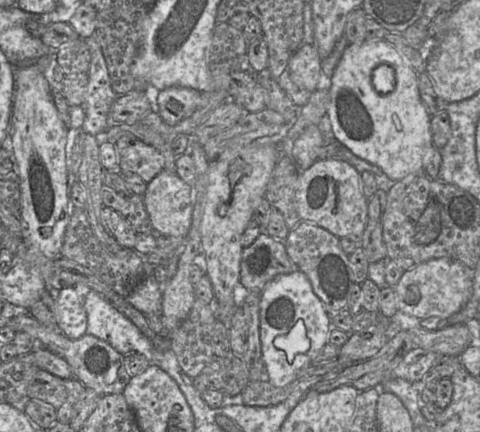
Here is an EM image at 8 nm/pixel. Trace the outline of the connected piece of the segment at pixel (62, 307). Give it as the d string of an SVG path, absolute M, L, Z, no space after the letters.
M73 287L55 293L57 329L66 337L76 340L86 334L87 313Z

